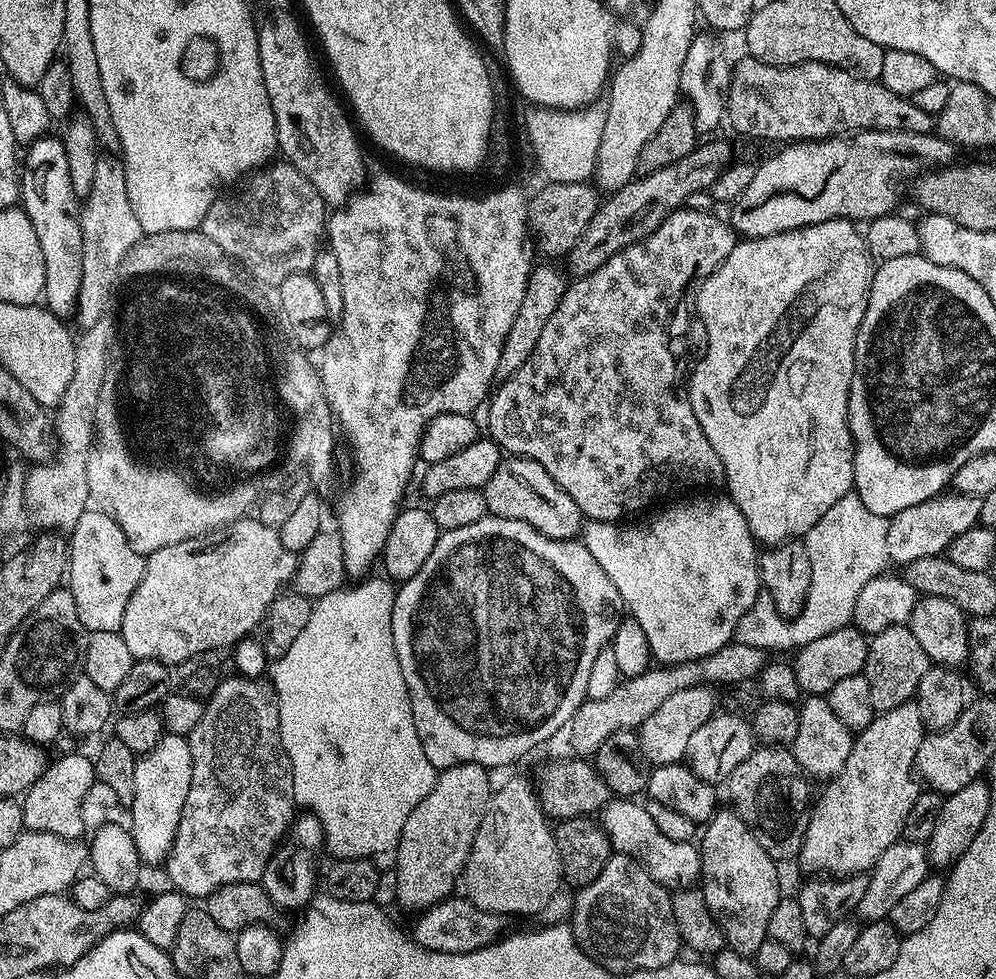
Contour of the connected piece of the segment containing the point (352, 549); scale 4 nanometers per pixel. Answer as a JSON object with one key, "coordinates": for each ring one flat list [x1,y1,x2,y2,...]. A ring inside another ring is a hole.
{"coordinates":[[384,172,381,176,376,176,367,181,365,187,355,191,345,204,339,205,335,209,336,212,327,217,326,220,326,244,333,254,338,257,338,267,342,273,342,306,344,307,344,313,338,318,338,327,333,331,332,335,328,338,328,343,324,345,322,349,322,355,324,355,324,361,319,361,318,371,320,373,320,381,324,383,324,393,326,394,330,406,332,407,332,413,336,417,339,427,348,435,348,440,352,443,352,456,356,459,356,473,352,476,352,481,348,484,348,489,344,492,344,497,340,500,340,509,336,512,336,524,340,534,340,541,342,542,342,554,344,558,344,570,349,577,362,575,372,563,381,559,384,547,386,546,386,538,390,534,390,526,394,526,394,518,402,510,402,505,405,503,404,491,408,488,408,483,412,480,412,471,415,470,416,464,418,465,418,457,420,455,420,439,422,434,426,430,426,426,434,418,438,418,438,414,450,414,451,412,467,412,469,414,475,413,476,407,480,403,483,405,485,401,489,399,490,393,493,391,494,385,497,383,498,377,496,371,498,370,499,359,502,355,503,343,506,342,510,328,514,324,514,320,518,315,519,307,522,306,523,296,526,294,528,277,532,273,534,267,534,260,532,260,532,248,534,252,534,244,530,239,530,225,528,223,528,205,530,203,529,197,523,196,516,188,500,188,497,192,488,192,485,196,447,196,444,192,431,192,428,188,419,188,416,184,411,184,408,180,403,180,400,176,391,176,390,173]]}

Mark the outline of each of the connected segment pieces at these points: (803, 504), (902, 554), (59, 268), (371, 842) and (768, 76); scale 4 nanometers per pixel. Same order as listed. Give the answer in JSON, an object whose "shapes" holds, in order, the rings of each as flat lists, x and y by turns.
{"shapes":[[[827,220,757,240,741,239,726,262,722,262,722,266,704,280,696,295,696,310,699,323,706,333,706,347,703,349,704,357,702,352,691,369,688,397,706,438,710,438,710,446,714,446,718,458,722,458,727,491,738,510,742,510,752,535,764,546,807,537,818,518,822,518,822,514,826,514,826,510,830,510,838,498,854,488,856,446,852,443,852,427,848,425,848,400,852,397,852,380,856,377,856,335,866,314,874,271,874,260,865,237,861,229,859,232,856,228,859,227,851,220]],[[941,494,926,502,918,502,918,506,906,506,888,521,886,534,886,550,888,559,893,565,907,566,918,562,920,558,930,558,947,553,948,548,960,534,977,527,980,519,979,496,962,496,959,494]],[[49,134,27,145,25,152,28,153,22,156,19,203,30,222,34,222,34,234,38,234,38,246,42,246,42,262,46,262,42,300,54,315,68,318,76,311,78,290,82,286,82,226,81,205,70,184,66,146,59,135]],[[383,582,384,584,360,584,356,588,356,592,348,592,349,590,341,590,326,594,321,599,315,601,314,615,310,618,310,622,306,626,306,630,302,630,302,634,298,634,298,639,290,645,290,650,286,650,284,656,278,657,270,668,270,683,276,689,276,697,278,698,278,714,280,715,280,741,284,743,286,754,290,758,290,766,294,774,294,794,301,809,307,810,311,815,320,819,320,825,324,831,324,845,327,849,333,848,337,857,345,856,363,856,365,858,376,858,380,848,391,853,395,849,402,830,404,829,404,818,410,814,410,810,414,806,418,806,418,802,422,798,426,798,429,788,436,785,437,769,431,767,426,758,426,750,420,749,420,739,418,738,418,730,414,726,414,714,412,713,412,703,410,702,410,694,406,686,406,678,402,678,402,666,398,662,398,654,394,650,394,634,392,633,392,607,394,606,394,598,396,597,397,585,392,582]],[[744,58,744,61,735,65,732,74,732,86,728,91,728,104,726,106,727,115,732,116,732,124,744,136,757,136,760,140,784,140,780,142,799,142,801,140,827,140,829,138,840,138,845,134,855,134,858,132,926,132,931,133,934,128,934,118,926,114,926,110,918,110,915,99,899,96,886,86,874,80,863,80,854,74,850,74,841,68,835,68,829,64,819,64,818,62,806,62,805,64,795,64,793,68,779,68,773,64,767,64,761,60]]]}

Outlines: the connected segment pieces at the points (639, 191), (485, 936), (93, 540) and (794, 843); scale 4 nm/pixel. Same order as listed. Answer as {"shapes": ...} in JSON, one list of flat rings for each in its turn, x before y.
{"shapes":[[[716,138,705,139,708,140,705,144,704,141,697,143,696,149,690,154,686,154,686,158,682,158,670,166,662,166,662,170,637,175,629,184,611,193,601,203,600,209,590,222,590,226,586,228,586,234,582,234,582,238,578,238,575,246,568,251,566,260,567,263,572,263,573,273,571,272,571,275,576,278,590,275,594,270,598,270,598,266,602,266,602,262,610,262,610,258,614,258,614,254,626,250,626,246,634,246,634,242,642,242,647,236,654,234,654,230,658,230,662,226,662,222,670,213,685,207,691,201,688,200,691,196,696,196,699,192,707,193,713,182,724,173,725,168,734,160,732,148,726,141,712,139]],[[453,894,447,900,431,904,417,916,420,917,417,918,412,932,410,931,410,936,427,952,445,952,446,954,479,952,509,931,509,921,500,913,482,910,460,894]],[[85,510,82,518,70,529,70,555,66,587,74,594,78,618,89,633,96,631,119,632,122,617,130,596,142,582,145,557,130,546,122,526,99,510]],[[784,746,757,747,750,754,750,758,746,758,746,762,742,762,742,766,738,766,738,770,734,770,734,774,730,774,726,781,726,788,732,791,731,807,742,818,742,822,746,822,754,838,758,838,762,850,766,850,766,854,770,854,777,862,788,860,791,856,792,859,799,857,802,850,802,842,806,838,806,830,810,826,814,807,814,792,812,796,812,788,808,783,809,777,800,768,800,763]]]}

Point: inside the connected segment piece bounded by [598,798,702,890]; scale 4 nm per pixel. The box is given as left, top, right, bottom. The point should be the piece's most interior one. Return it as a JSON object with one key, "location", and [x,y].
{"location":[675,865]}

